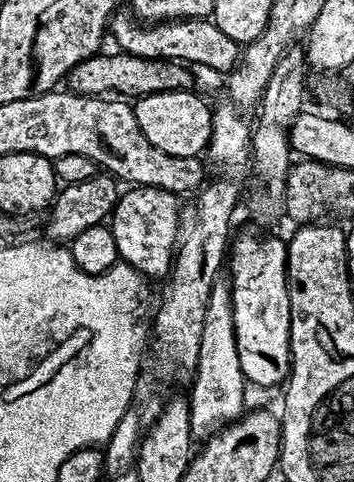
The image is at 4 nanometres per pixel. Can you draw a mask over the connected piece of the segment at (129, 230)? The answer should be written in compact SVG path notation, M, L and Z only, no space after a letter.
M130 186L118 197L118 204L108 220L112 238L116 238L118 259L132 266L143 277L169 277L178 246L178 227L184 213L179 196L159 188Z

